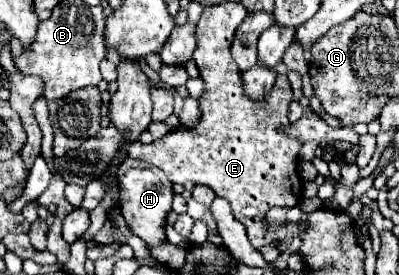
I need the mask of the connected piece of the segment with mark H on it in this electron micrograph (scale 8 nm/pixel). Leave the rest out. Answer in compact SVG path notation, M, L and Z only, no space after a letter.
M128 156L118 168L118 184L120 184L120 210L132 232L140 236L148 246L160 246L166 240L164 224L172 208L174 196L172 184L166 178L166 174L148 162L134 160Z

